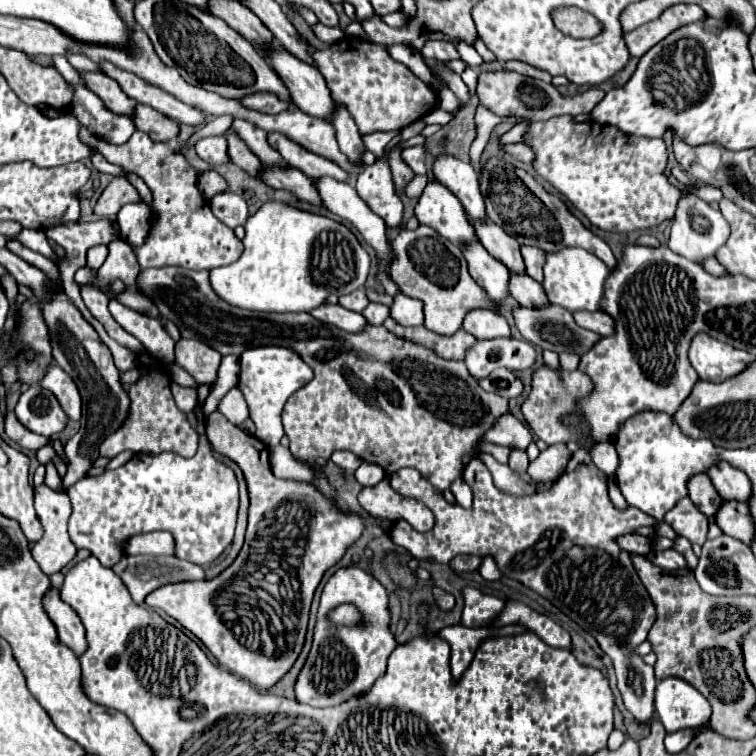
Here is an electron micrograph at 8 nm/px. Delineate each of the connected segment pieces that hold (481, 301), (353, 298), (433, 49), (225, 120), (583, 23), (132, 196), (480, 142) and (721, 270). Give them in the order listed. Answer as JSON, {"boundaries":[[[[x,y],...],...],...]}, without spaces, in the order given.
{"boundaries":[[[[418,226],[416,230],[404,228],[392,242],[390,278],[398,284],[400,292],[418,298],[424,304],[424,326],[436,334],[452,336],[462,328],[462,320],[468,312],[488,308],[496,312],[494,302],[488,298],[482,286],[476,286],[468,274],[464,254],[458,244],[442,238],[430,226]]],[[[364,288],[352,292],[352,294],[346,294],[346,296],[340,296],[340,306],[348,308],[348,310],[354,310],[354,312],[362,312],[366,306],[370,304],[370,300],[366,298],[366,292]]],[[[428,42],[422,50],[424,58],[438,58],[438,60],[456,60],[456,48],[448,46],[446,42]]],[[[218,116],[218,118],[214,118],[212,122],[208,122],[200,132],[196,132],[196,134],[190,138],[190,144],[194,144],[198,138],[204,138],[204,136],[224,134],[224,132],[231,127],[233,121],[234,119],[231,116]]],[[[576,6],[558,8],[552,18],[558,30],[572,38],[594,38],[602,32],[602,24],[590,12]]],[[[114,178],[100,194],[94,206],[94,214],[98,218],[116,218],[120,208],[130,202],[140,202],[138,190],[126,178]]],[[[478,104],[478,108],[476,108],[476,132],[478,134],[476,134],[476,138],[472,142],[472,148],[470,148],[470,162],[474,164],[476,172],[480,172],[480,154],[484,150],[484,146],[486,146],[492,130],[494,130],[494,126],[500,124],[500,122],[514,122],[514,124],[518,124],[522,120],[520,118],[502,118],[502,116],[496,116],[490,110],[486,110],[482,104]]],[[[715,257],[704,258],[704,262],[702,262],[702,266],[704,266],[704,269],[708,273],[716,277],[722,277],[728,274],[726,269],[716,260]]]]}

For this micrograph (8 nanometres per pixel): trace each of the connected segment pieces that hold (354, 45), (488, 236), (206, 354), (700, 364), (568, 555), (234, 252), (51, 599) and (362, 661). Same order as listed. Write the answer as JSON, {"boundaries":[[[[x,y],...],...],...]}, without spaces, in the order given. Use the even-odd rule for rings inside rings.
{"boundaries":[[[[346,36],[338,44],[314,52],[312,58],[314,66],[324,76],[332,98],[348,108],[360,134],[378,130],[400,132],[436,106],[436,92],[418,80],[404,64],[396,62],[384,46],[376,46],[374,42]]],[[[470,218],[470,224],[474,226],[476,236],[482,242],[482,246],[496,260],[500,260],[510,272],[524,272],[524,260],[522,260],[522,254],[520,254],[520,244],[516,242],[514,236],[506,234],[492,220],[474,220],[474,218]]],[[[186,338],[176,342],[176,364],[184,366],[198,384],[212,384],[216,380],[220,358],[222,354],[204,342]]],[[[700,332],[690,342],[688,360],[700,380],[724,382],[754,362],[754,356]]],[[[586,450],[574,452],[566,472],[556,482],[558,486],[554,484],[552,490],[546,490],[544,498],[512,498],[500,492],[480,460],[470,462],[464,476],[470,478],[474,492],[472,510],[450,504],[444,494],[414,468],[392,472],[390,486],[404,496],[422,500],[436,516],[436,526],[430,532],[416,532],[408,522],[396,522],[388,532],[394,544],[406,548],[418,560],[434,560],[440,564],[448,564],[456,554],[492,556],[504,576],[522,582],[526,588],[550,600],[596,638],[614,662],[618,690],[626,710],[638,722],[648,724],[654,714],[656,678],[654,668],[644,664],[634,650],[646,640],[656,610],[632,566],[630,554],[616,544],[616,538],[636,530],[636,524],[652,526],[652,518],[636,508],[620,512],[612,506],[606,476],[594,466]]],[[[80,128],[80,138],[84,144],[96,146],[108,162],[124,166],[128,172],[136,172],[152,190],[154,196],[154,224],[144,246],[134,248],[140,268],[154,266],[182,266],[190,270],[212,270],[218,266],[228,266],[236,262],[244,250],[242,242],[236,238],[234,230],[222,224],[210,210],[210,204],[204,202],[196,180],[198,172],[188,164],[184,154],[172,148],[170,142],[152,142],[148,134],[134,132],[132,138],[122,146],[112,146],[92,138],[88,130]]],[[[50,586],[48,592],[44,594],[44,610],[46,614],[52,618],[60,640],[76,654],[80,656],[88,646],[86,646],[86,638],[84,638],[84,626],[76,614],[76,610],[72,606],[68,606],[62,598],[60,598],[60,590]]],[[[358,566],[336,570],[322,590],[312,650],[294,684],[296,700],[316,708],[328,708],[370,690],[372,684],[384,676],[386,660],[396,646],[398,642],[390,630],[390,604],[386,588]],[[342,604],[354,604],[358,608],[362,616],[358,626],[336,626],[328,618],[328,614]]]]}

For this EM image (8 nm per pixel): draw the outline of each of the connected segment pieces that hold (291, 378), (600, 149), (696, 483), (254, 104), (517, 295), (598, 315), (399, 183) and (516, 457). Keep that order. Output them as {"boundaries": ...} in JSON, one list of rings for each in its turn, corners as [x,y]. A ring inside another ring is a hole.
{"boundaries":[[[[262,346],[262,348],[250,348],[240,356],[240,382],[238,388],[244,394],[244,400],[250,410],[250,418],[256,424],[254,436],[264,442],[268,448],[274,448],[280,444],[280,438],[284,436],[282,428],[282,408],[286,400],[300,390],[304,384],[312,380],[312,368],[292,350],[282,346]]],[[[550,118],[548,122],[528,124],[530,132],[524,144],[532,146],[536,152],[534,168],[548,180],[556,190],[560,190],[596,228],[608,232],[632,232],[658,226],[666,218],[672,218],[682,192],[672,186],[664,174],[666,168],[666,144],[662,138],[632,138],[620,134],[614,126],[600,126],[596,122],[574,122],[574,118]]],[[[694,474],[688,480],[688,496],[696,504],[696,508],[708,518],[716,514],[716,510],[722,502],[720,494],[716,494],[716,488],[712,486],[712,482],[706,474]]],[[[256,92],[240,98],[240,104],[248,110],[256,110],[260,114],[280,114],[286,110],[294,110],[294,102],[282,102],[276,94],[270,92]]],[[[510,274],[508,290],[510,290],[510,296],[520,306],[546,306],[548,304],[548,298],[544,298],[542,284],[528,278],[528,274]]],[[[578,310],[578,312],[572,312],[572,316],[574,316],[578,326],[582,326],[586,330],[592,330],[592,332],[596,332],[600,336],[608,336],[614,330],[612,318],[608,314],[604,314],[604,312],[600,312],[600,310],[596,310],[596,312]]],[[[394,150],[392,152],[392,158],[390,158],[390,170],[392,170],[392,176],[394,176],[394,186],[396,186],[396,192],[404,192],[404,188],[408,186],[408,182],[414,178],[412,170],[408,170],[408,166],[404,166],[402,158],[400,158],[400,150]]],[[[512,450],[508,464],[510,464],[510,468],[514,472],[526,472],[526,468],[528,468],[528,456],[526,456],[526,452],[524,450]]]]}

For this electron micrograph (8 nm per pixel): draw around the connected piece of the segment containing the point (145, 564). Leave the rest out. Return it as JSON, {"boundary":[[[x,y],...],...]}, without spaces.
{"boundary":[[[128,556],[114,564],[112,570],[122,578],[136,604],[142,604],[152,590],[164,584],[206,578],[202,566],[168,556]]]}

